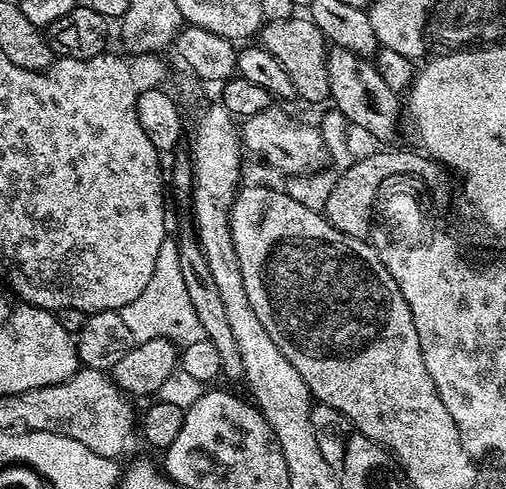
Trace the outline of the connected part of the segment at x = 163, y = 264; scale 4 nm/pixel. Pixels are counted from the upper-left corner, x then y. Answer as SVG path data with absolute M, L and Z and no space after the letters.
M168 239L161 243L161 251L157 251L157 263L153 267L153 279L149 279L145 291L141 291L133 303L118 312L129 327L129 335L133 335L137 343L165 339L176 347L182 347L205 337L205 327L201 327L201 319L197 319L197 311L193 311L193 303L189 303L189 291L185 291L178 240Z

